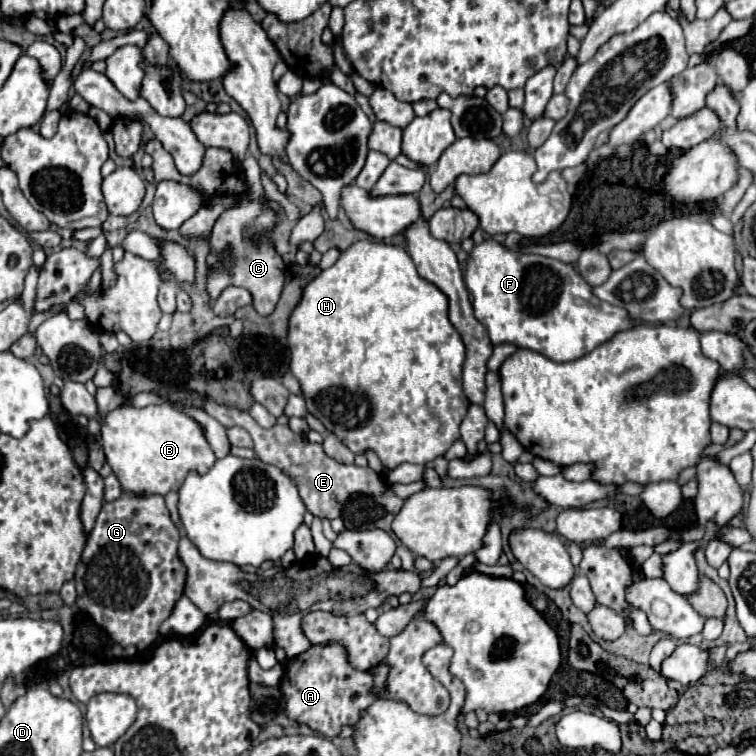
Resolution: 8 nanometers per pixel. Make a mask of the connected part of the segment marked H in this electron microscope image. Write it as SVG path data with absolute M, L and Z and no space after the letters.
M358 241L350 249L342 251L338 261L324 269L314 281L308 283L304 289L302 301L290 315L290 331L288 331L288 343L290 343L290 371L302 385L302 393L308 405L308 411L318 417L328 431L332 431L350 451L364 453L366 449L374 449L386 469L394 469L402 463L428 463L448 451L448 447L460 439L460 423L468 413L470 401L462 391L462 363L466 359L466 347L462 343L460 333L448 319L448 297L430 281L422 279L404 247L398 245L386 245L378 241Z

